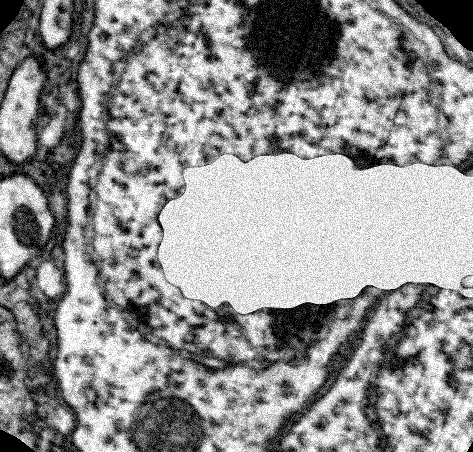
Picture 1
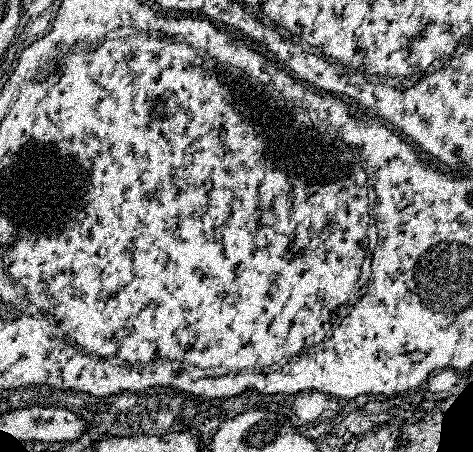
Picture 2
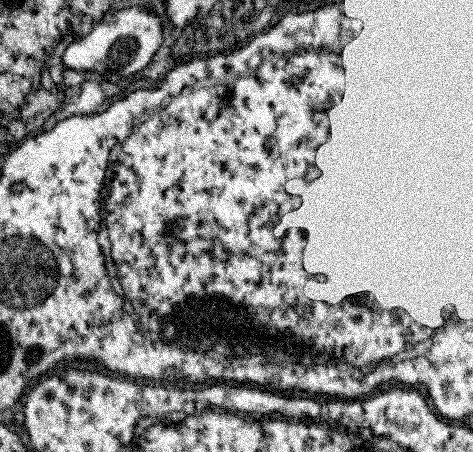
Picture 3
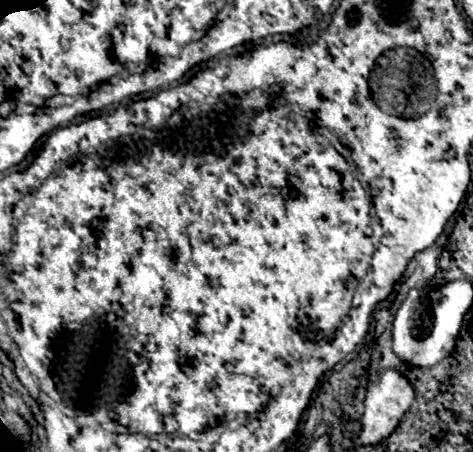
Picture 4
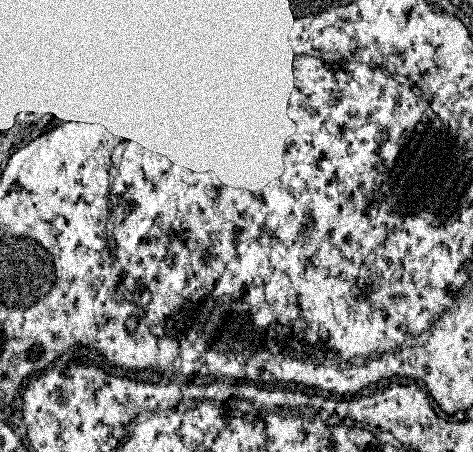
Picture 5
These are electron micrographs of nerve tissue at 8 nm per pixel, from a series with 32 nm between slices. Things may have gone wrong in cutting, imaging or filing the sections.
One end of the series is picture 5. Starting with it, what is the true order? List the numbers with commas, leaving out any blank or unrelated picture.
5, 4, 3, 2, 1

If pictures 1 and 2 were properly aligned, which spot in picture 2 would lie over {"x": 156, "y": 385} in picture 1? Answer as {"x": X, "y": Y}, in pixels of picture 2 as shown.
{"x": 402, "y": 291}

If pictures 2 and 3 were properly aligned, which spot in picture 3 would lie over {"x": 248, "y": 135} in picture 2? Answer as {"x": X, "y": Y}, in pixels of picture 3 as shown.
{"x": 265, "y": 313}

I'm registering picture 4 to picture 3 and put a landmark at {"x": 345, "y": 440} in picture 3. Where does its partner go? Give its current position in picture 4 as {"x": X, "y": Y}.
{"x": 39, "y": 90}

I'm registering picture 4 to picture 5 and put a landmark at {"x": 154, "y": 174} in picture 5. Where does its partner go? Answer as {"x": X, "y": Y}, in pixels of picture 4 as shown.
{"x": 334, "y": 232}

